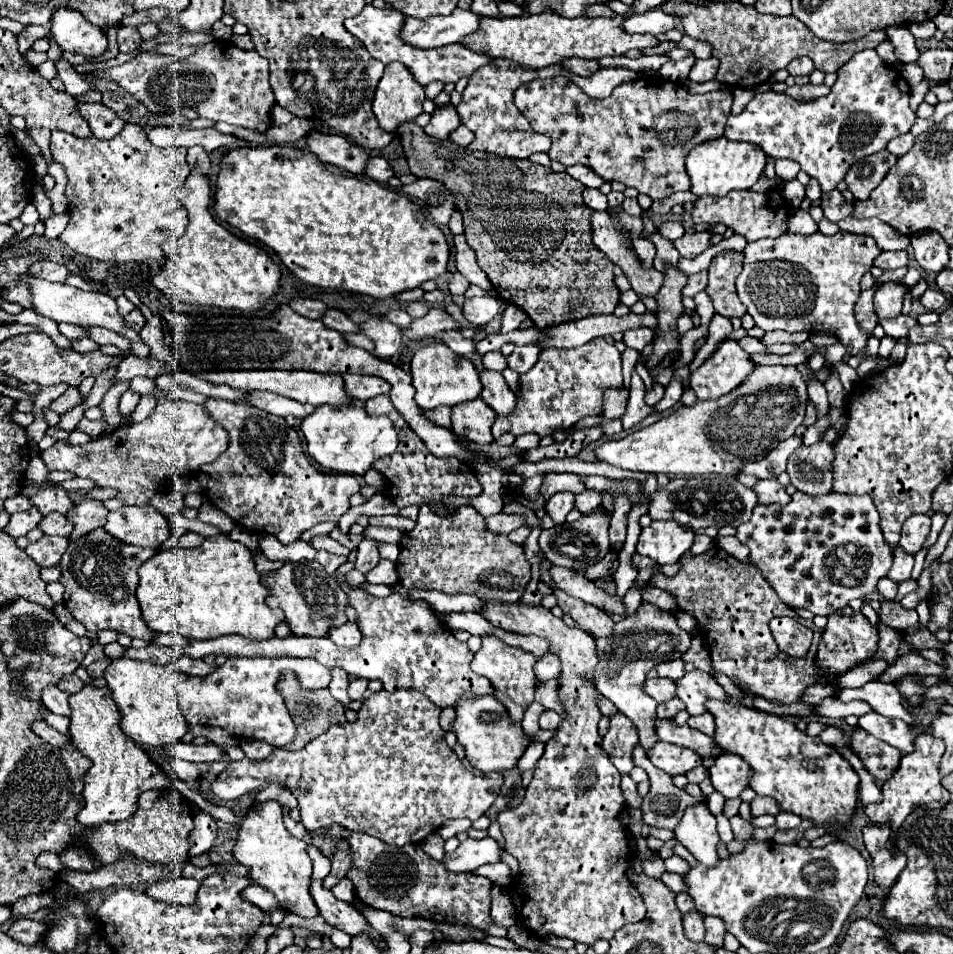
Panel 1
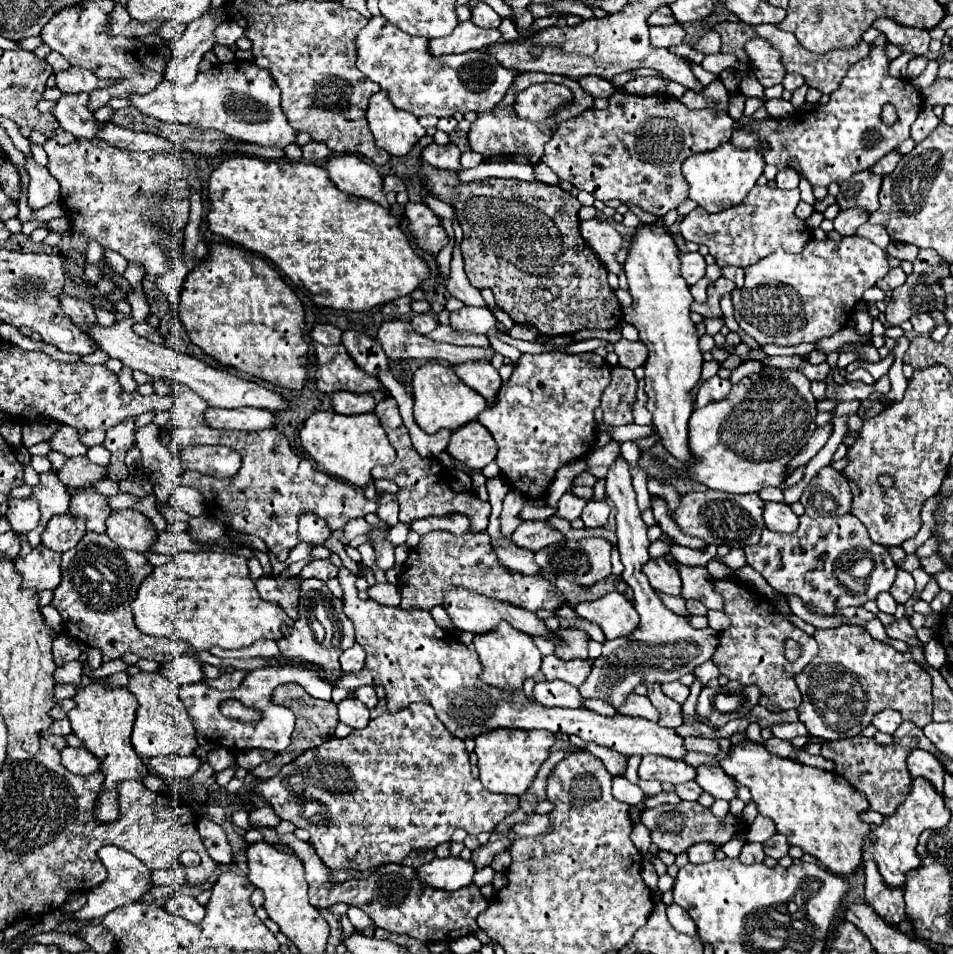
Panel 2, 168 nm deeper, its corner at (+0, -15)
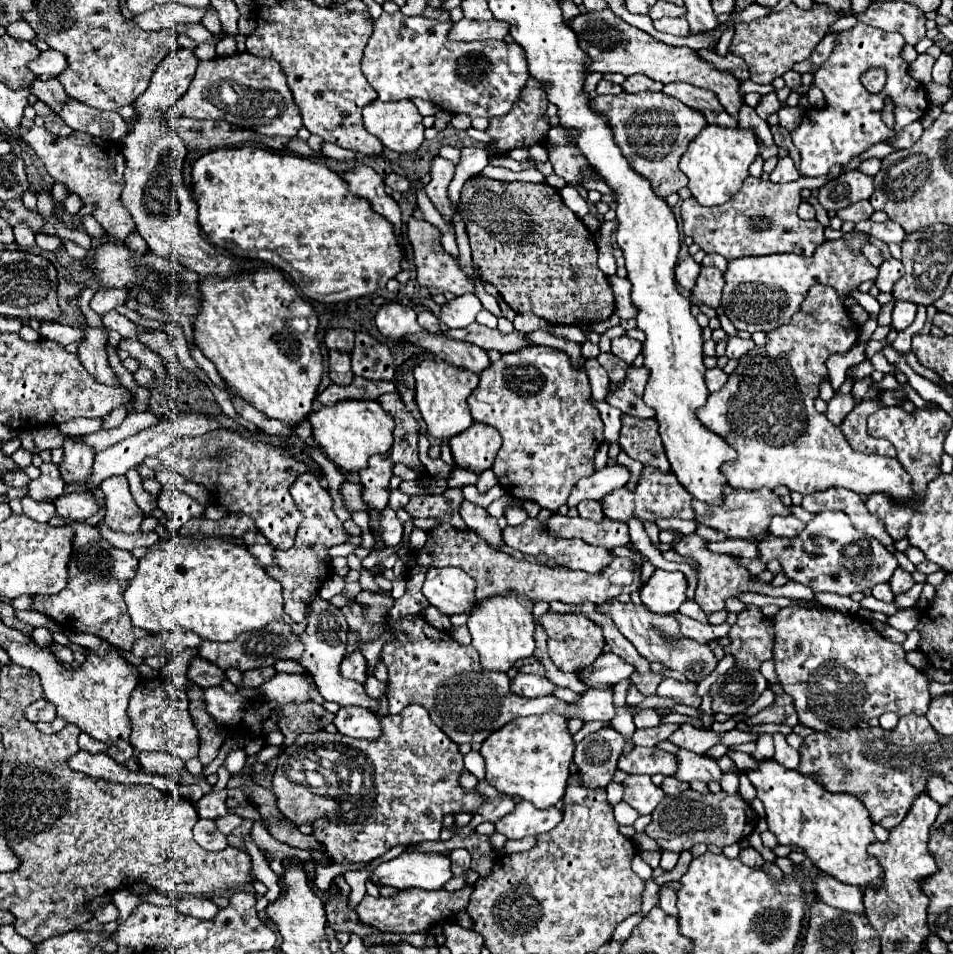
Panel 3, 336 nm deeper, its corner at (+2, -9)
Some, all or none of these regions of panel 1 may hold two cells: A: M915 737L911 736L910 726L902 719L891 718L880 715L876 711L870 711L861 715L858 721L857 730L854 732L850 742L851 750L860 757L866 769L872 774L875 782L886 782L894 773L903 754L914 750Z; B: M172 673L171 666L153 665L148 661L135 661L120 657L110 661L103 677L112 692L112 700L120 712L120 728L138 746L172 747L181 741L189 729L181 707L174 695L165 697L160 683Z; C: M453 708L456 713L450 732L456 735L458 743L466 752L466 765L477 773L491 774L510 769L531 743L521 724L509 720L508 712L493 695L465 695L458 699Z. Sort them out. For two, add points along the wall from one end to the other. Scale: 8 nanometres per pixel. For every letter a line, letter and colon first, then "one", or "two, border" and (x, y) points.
A: two, border (857, 728), (859, 727), (880, 740), (895, 746), (902, 754)
B: one
C: one

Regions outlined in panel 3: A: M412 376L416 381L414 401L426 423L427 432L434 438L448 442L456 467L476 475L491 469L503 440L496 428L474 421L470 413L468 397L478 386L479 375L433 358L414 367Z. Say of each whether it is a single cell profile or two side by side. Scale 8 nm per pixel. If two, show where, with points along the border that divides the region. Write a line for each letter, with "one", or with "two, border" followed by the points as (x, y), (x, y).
A: two, border (475, 421), (460, 433), (456, 433), (446, 440)

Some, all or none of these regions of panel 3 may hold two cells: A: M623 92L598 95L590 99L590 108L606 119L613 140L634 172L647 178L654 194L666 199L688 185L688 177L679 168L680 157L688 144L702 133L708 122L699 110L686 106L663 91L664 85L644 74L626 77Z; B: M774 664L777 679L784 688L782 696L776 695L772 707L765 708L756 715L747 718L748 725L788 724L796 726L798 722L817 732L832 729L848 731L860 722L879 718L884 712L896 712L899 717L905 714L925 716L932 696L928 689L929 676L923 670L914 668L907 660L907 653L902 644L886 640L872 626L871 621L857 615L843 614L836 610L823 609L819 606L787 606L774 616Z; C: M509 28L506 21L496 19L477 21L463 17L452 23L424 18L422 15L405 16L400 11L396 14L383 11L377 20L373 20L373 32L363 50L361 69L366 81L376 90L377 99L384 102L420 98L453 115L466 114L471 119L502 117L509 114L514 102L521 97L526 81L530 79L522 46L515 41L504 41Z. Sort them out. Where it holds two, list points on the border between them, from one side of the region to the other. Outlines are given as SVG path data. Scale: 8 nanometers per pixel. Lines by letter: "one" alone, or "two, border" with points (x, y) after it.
A: two, border (623, 91), (643, 90), (662, 91)
B: two, border (785, 693), (791, 697), (799, 721)
C: two, border (453, 23), (446, 34), (453, 40), (503, 40)

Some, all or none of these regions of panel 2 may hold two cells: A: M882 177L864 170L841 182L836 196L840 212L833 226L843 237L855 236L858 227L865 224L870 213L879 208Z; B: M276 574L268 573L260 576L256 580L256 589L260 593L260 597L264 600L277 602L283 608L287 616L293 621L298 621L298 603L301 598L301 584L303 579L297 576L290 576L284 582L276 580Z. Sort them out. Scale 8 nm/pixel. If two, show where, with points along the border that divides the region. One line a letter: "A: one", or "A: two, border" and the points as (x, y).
A: two, border (841, 211), (848, 208), (863, 207), (869, 213)
B: one

